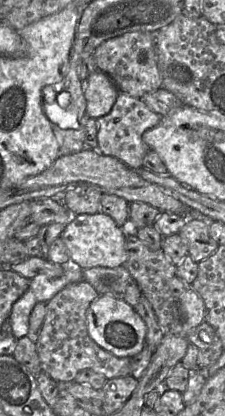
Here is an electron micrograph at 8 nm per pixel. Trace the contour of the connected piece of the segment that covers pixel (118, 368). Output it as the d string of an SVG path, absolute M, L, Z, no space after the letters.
M86 281L65 286L46 303L46 315L36 342L42 371L57 382L72 382L83 370L93 370L107 380L131 376L131 357L116 357L90 337L87 311L100 294Z

